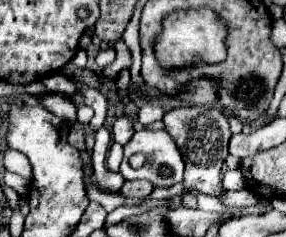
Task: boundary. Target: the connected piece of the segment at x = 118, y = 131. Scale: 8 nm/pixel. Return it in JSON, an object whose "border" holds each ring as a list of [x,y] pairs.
{"border":[[[121,116],[121,118],[117,118],[115,124],[113,124],[113,142],[125,146],[125,144],[131,140],[133,132],[135,132],[135,130],[133,130],[133,122],[131,122],[131,118]]]}

